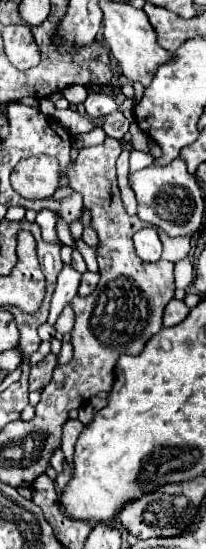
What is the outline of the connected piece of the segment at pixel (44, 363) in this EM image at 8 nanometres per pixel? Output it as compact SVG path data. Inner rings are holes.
M50 353L50 355L46 355L38 365L34 365L32 369L30 369L30 377L28 377L28 389L30 391L38 391L38 389L44 389L48 383L50 383L50 379L52 379L52 371L54 371L54 367L56 367L56 363L58 363L58 357L54 355L54 353Z

